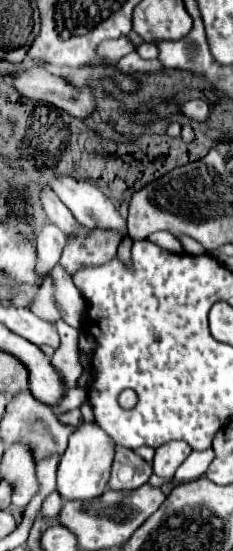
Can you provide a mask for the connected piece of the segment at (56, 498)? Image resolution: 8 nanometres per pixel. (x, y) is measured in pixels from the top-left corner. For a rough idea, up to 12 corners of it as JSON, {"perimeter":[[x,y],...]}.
{"perimeter":[[55,490],[45,498],[41,514],[55,520],[63,498]]}

